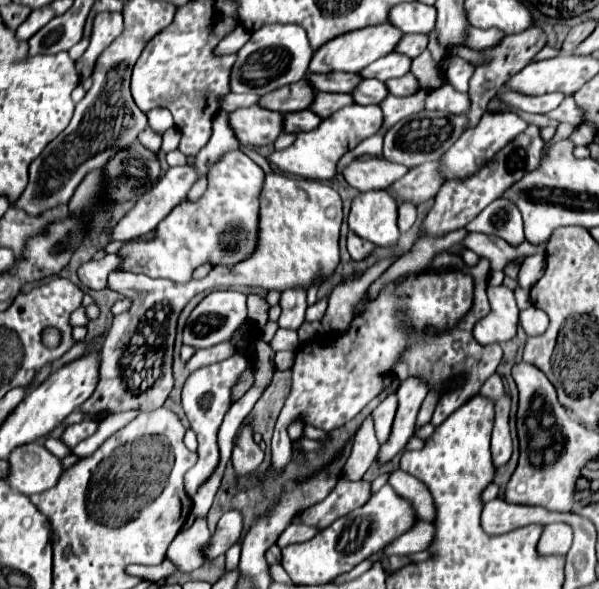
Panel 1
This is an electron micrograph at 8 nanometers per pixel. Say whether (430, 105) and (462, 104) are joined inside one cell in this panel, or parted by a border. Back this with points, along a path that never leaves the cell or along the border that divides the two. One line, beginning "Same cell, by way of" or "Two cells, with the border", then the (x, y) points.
Same cell, by way of (452, 98)

